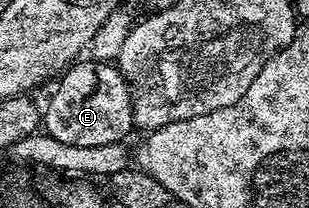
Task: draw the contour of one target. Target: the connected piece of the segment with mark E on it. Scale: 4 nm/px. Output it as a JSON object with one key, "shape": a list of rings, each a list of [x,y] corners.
{"shape":[[[94,59],[83,60],[76,60],[58,78],[59,86],[56,87],[55,94],[48,99],[47,109],[45,105],[41,113],[42,128],[47,135],[57,139],[58,142],[74,147],[102,147],[106,144],[122,142],[126,138],[126,133],[132,132],[135,124],[131,106],[131,88],[127,86],[127,81],[121,75],[118,64]]]}

